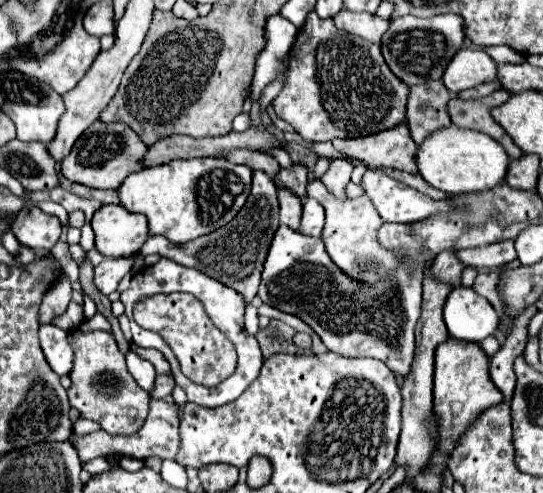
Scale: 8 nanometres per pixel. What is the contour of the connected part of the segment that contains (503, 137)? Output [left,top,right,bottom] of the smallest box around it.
[447,89,523,159]

